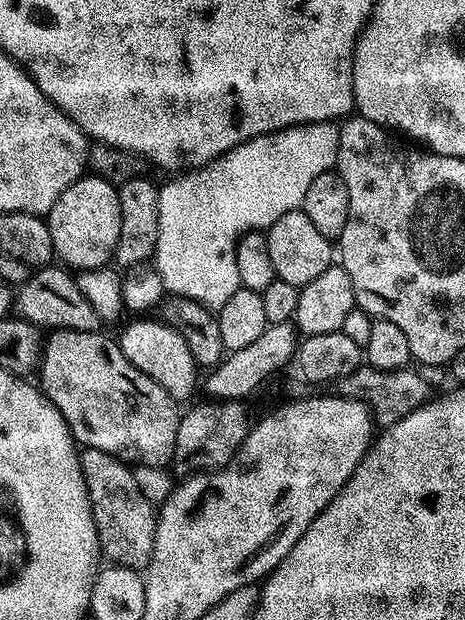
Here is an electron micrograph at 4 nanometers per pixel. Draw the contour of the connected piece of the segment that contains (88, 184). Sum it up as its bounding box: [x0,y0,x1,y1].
[45,173,121,272]

